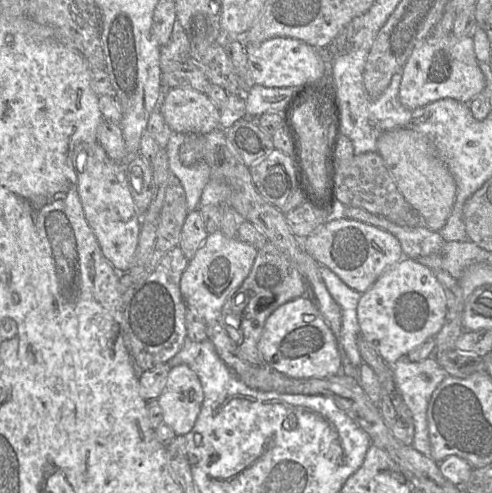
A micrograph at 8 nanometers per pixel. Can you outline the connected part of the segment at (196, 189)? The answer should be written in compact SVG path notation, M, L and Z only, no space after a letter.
M172 132L165 148L170 174L176 176L185 192L187 211L199 210L200 197L206 183L210 180L210 167L205 161L191 166L182 164L179 150L188 135Z

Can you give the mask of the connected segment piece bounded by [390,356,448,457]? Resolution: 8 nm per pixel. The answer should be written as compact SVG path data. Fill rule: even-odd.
M433 356L419 362L408 361L406 358L401 358L390 366L392 366L395 384L413 416L415 429L414 439L411 445L421 454L430 457L431 445L428 434L427 409L435 389L448 375Z

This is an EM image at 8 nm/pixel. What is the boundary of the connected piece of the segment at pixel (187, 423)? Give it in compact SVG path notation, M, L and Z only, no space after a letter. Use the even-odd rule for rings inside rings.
M186 364L174 366L157 399L162 409L163 423L177 436L185 436L195 424L203 400L203 388L196 373Z

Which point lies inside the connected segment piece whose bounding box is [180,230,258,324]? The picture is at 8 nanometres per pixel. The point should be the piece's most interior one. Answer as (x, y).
(219, 267)

